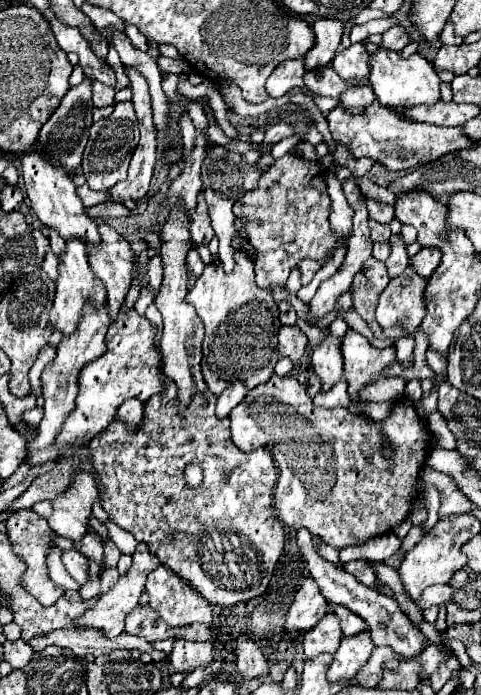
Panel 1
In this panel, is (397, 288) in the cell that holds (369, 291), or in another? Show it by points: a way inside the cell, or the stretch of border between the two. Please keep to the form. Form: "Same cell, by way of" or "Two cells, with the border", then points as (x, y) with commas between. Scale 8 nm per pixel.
Two cells, with the border (391, 279), (377, 301), (375, 319), (383, 329), (388, 329), (398, 324), (402, 324), (405, 329)

